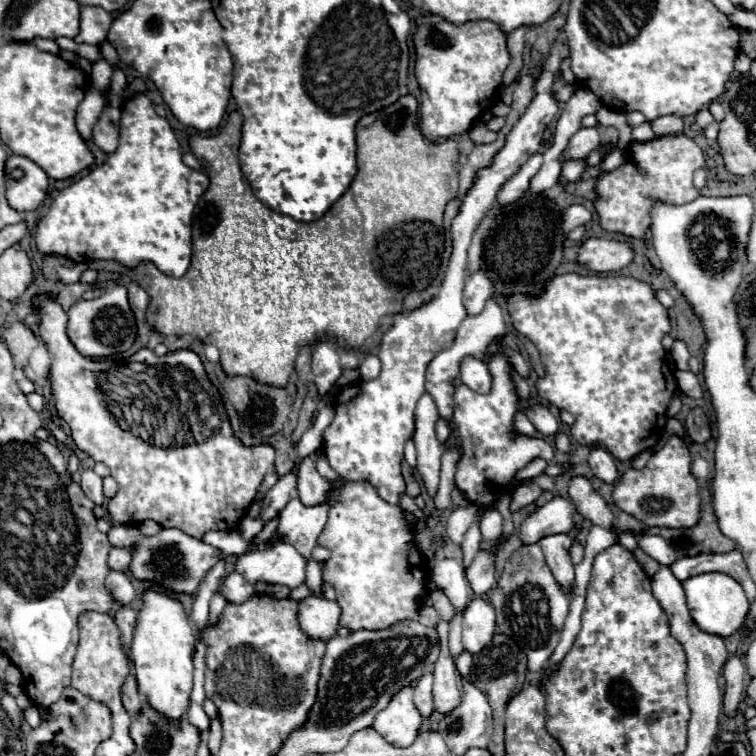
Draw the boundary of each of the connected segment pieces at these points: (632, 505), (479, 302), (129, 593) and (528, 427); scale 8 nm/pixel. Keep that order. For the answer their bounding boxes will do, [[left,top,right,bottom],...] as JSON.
[[613,436,699,528],[463,270,495,314],[105,570,135,604],[515,412,537,436]]

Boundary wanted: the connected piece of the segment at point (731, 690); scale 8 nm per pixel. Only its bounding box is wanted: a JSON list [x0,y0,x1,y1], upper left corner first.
[723,656,749,716]

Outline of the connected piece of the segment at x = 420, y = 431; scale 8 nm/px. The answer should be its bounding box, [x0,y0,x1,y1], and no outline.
[413,392,443,496]

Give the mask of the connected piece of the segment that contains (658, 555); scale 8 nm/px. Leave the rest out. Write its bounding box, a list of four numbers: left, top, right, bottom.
[637,534,677,566]

